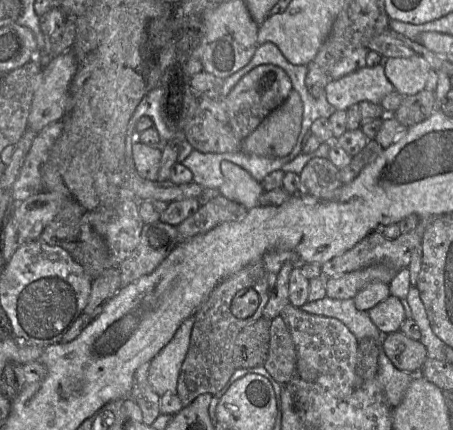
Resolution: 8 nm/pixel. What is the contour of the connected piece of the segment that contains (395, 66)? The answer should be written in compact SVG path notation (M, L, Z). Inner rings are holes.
M387 58L384 70L395 92L406 97L425 89L431 67L419 58Z

